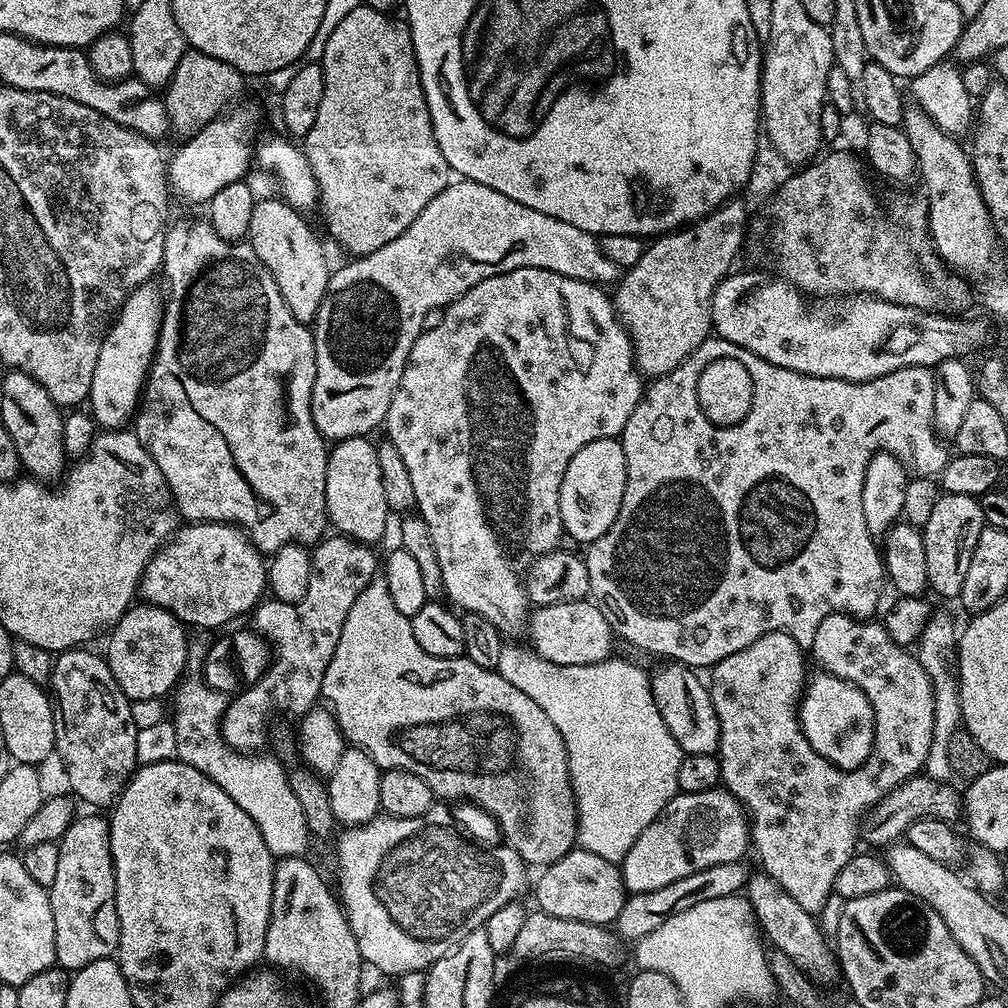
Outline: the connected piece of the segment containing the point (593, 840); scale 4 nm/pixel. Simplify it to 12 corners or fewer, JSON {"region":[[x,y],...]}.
{"region":[[505,643],[558,726],[579,847],[623,858],[686,754],[649,673]]}

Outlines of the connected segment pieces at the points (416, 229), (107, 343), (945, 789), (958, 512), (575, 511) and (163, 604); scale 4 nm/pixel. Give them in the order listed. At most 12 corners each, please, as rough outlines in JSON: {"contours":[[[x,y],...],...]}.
{"contours":[[[453,179],[329,275],[314,426],[368,436],[430,310],[545,268],[612,286],[592,233]],[[162,292],[116,313],[86,404],[101,429],[136,415],[160,337]],[[923,774],[886,794],[862,840],[889,846],[914,822],[962,816],[955,783]],[[942,494],[922,529],[929,589],[959,597],[978,534],[975,496]],[[595,440],[566,466],[560,522],[584,546],[622,506],[626,454]],[[188,522],[152,555],[143,603],[185,626],[251,613],[268,565],[235,524]]]}

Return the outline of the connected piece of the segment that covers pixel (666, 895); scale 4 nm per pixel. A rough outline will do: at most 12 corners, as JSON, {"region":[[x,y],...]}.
{"region":[[743,861],[698,870],[662,890],[633,892],[615,931],[635,942],[675,912],[735,896]]}

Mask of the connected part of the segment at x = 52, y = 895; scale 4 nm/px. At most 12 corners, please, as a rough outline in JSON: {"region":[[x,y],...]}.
{"region":[[77,815],[48,889],[56,964],[120,947],[108,820]]}

